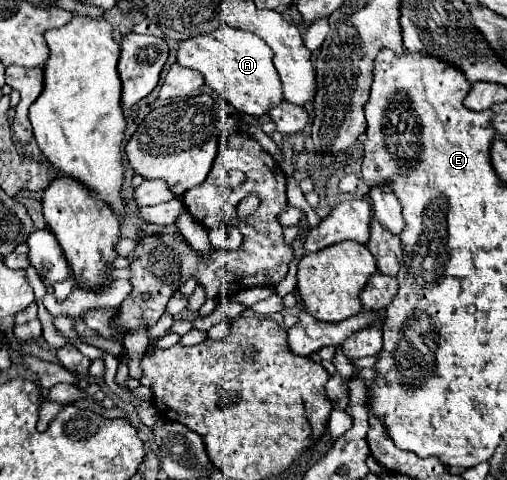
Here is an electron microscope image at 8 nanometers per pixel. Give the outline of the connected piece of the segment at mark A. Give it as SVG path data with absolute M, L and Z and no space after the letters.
M219 27L211 35L199 35L179 43L177 63L195 69L203 75L205 83L220 98L235 107L239 113L263 117L283 101L281 81L273 65L273 51L253 33L233 27Z

